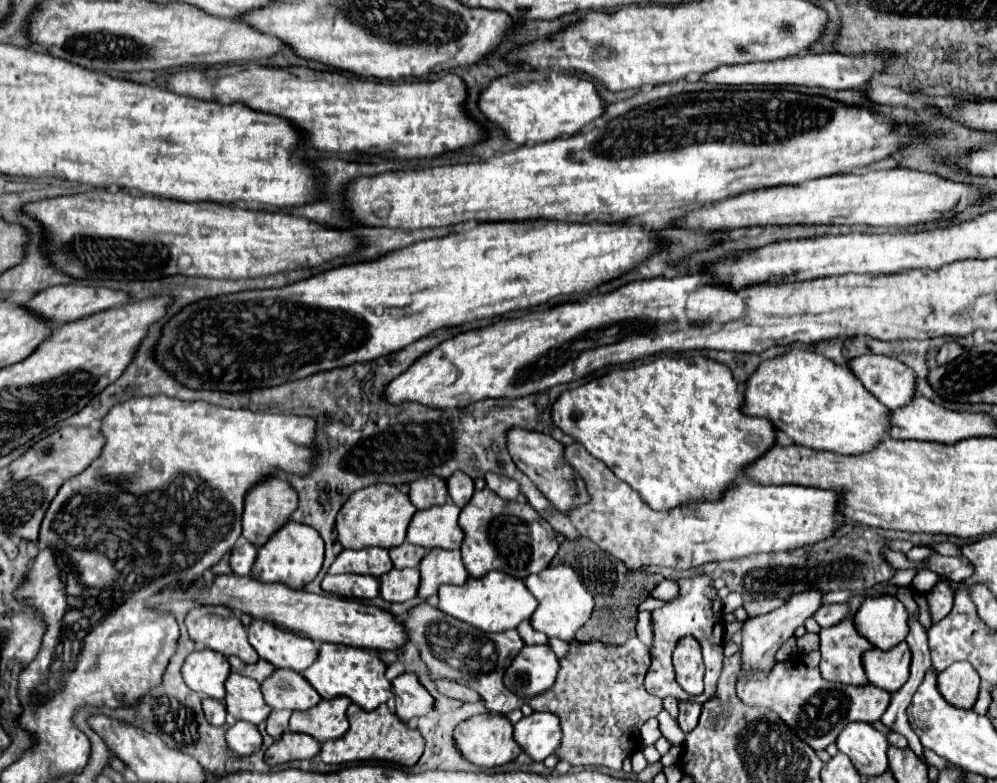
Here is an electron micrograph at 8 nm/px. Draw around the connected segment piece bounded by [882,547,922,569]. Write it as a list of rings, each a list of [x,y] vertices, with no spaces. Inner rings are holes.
[[[888,547],[882,549],[882,555],[884,555],[884,559],[886,559],[894,569],[918,569],[918,567],[922,565],[922,561],[920,561],[920,563],[910,563],[910,561],[904,557],[904,553],[892,551],[892,549],[888,549]]]

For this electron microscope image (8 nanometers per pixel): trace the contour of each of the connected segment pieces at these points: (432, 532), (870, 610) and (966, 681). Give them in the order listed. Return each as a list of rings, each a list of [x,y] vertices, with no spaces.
[[[452,501],[434,505],[432,509],[416,511],[410,521],[406,539],[412,545],[420,545],[426,549],[460,549],[464,531],[458,525],[458,515],[460,507],[456,507]]]
[[[894,595],[866,597],[854,615],[854,625],[874,647],[892,649],[908,635],[908,611]]]
[[[954,663],[942,673],[938,673],[938,689],[942,697],[948,699],[948,703],[970,709],[976,703],[980,687],[980,677],[976,669],[968,663]]]

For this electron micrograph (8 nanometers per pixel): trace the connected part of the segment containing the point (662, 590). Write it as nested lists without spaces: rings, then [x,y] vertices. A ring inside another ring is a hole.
[[[664,579],[664,581],[662,581],[662,587],[654,589],[650,597],[662,599],[662,601],[672,601],[672,599],[678,597],[678,585],[676,585],[674,581],[670,581],[670,579]]]

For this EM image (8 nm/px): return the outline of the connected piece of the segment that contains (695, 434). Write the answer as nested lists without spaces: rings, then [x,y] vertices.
[[[702,355],[700,357],[658,357],[652,363],[646,363],[646,365],[640,365],[640,367],[612,369],[606,375],[596,377],[596,379],[576,387],[576,389],[564,391],[552,405],[552,421],[554,421],[554,425],[558,429],[562,429],[574,441],[582,443],[592,457],[606,463],[618,479],[622,479],[634,491],[638,491],[638,495],[642,497],[644,503],[648,503],[656,511],[668,511],[668,509],[672,509],[676,505],[682,505],[682,503],[688,503],[688,501],[716,501],[716,499],[720,499],[720,495],[728,489],[730,481],[740,475],[742,467],[746,463],[758,459],[762,453],[766,453],[774,445],[774,431],[776,429],[764,417],[744,415],[740,411],[742,399],[744,397],[738,393],[736,381],[732,381],[732,373],[728,373],[728,367],[720,365],[718,361],[712,361],[712,359],[702,357]]]

